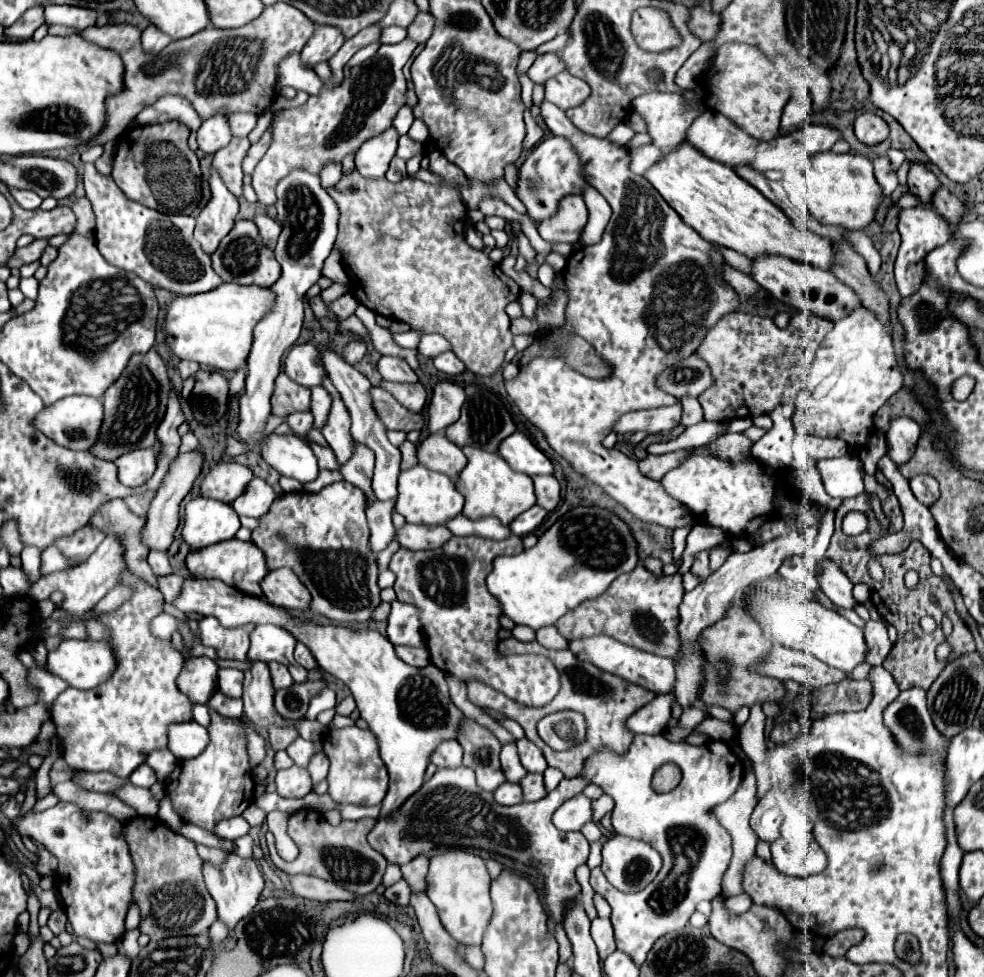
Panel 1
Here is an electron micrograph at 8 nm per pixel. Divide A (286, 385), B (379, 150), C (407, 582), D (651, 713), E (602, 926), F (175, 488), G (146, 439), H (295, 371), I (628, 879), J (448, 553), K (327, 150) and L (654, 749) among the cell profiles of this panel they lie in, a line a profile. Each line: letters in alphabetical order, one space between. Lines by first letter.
A
B
C J
D
E
F
G
H
I
K
L

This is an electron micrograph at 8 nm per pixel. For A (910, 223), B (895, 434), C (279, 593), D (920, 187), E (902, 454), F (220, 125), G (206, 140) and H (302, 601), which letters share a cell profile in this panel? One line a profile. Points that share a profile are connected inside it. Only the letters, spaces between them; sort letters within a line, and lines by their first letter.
A
B E
C H
D
F G

